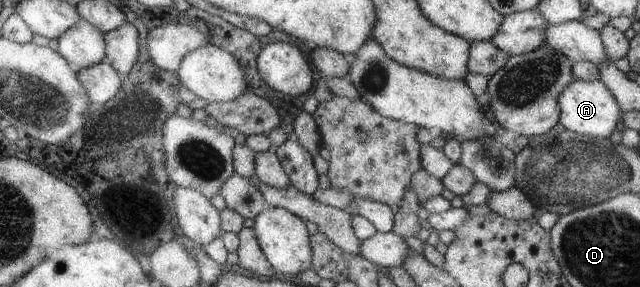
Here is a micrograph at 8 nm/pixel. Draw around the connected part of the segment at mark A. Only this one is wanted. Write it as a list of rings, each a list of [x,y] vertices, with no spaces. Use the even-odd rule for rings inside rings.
[[[572,80],[568,86],[564,86],[558,97],[558,108],[560,108],[558,122],[564,129],[580,136],[602,138],[602,140],[609,140],[611,133],[616,129],[621,113],[610,90],[600,80]]]

